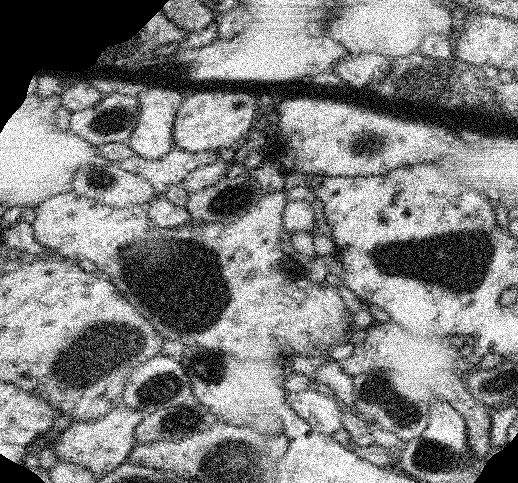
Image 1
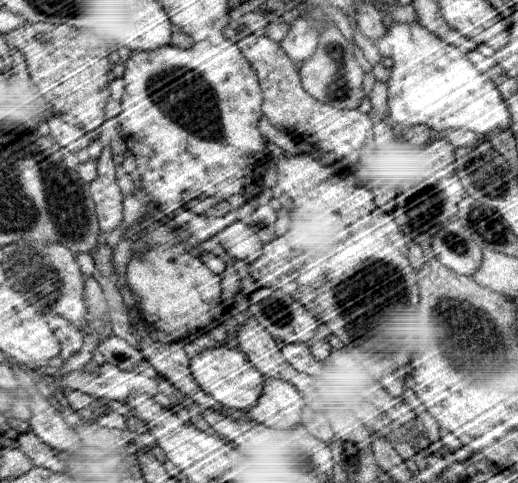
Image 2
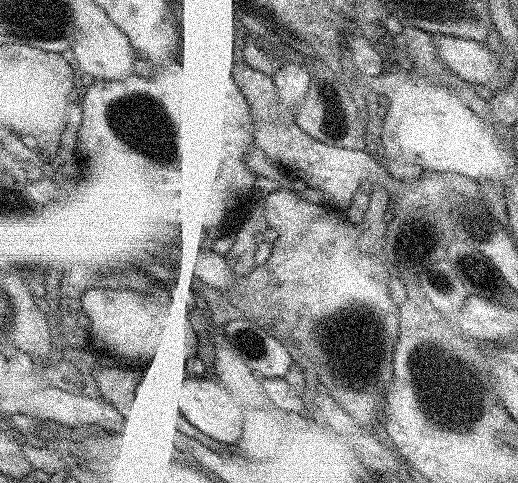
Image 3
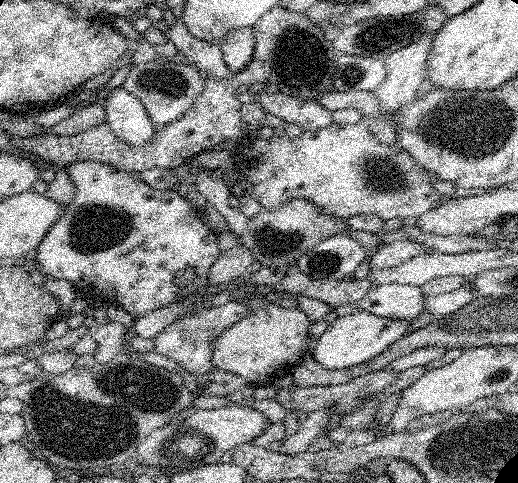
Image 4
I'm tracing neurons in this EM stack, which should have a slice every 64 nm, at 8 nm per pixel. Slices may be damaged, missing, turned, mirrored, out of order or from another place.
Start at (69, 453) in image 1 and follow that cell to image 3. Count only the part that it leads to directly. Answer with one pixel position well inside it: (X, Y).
(483, 320)

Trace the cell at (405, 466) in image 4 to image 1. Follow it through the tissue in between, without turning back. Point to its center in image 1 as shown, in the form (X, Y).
(187, 12)

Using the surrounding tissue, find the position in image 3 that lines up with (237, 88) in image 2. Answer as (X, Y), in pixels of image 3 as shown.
(232, 122)

